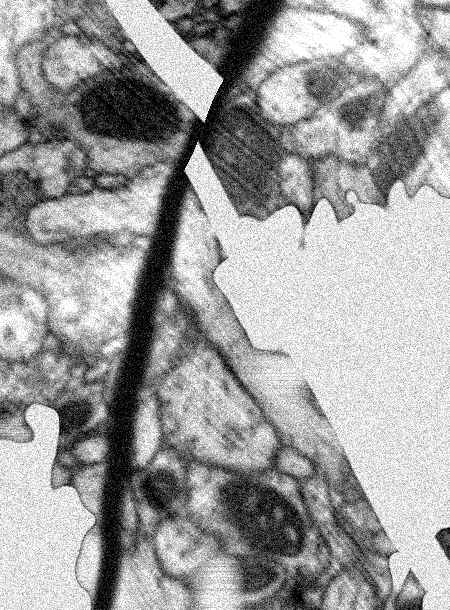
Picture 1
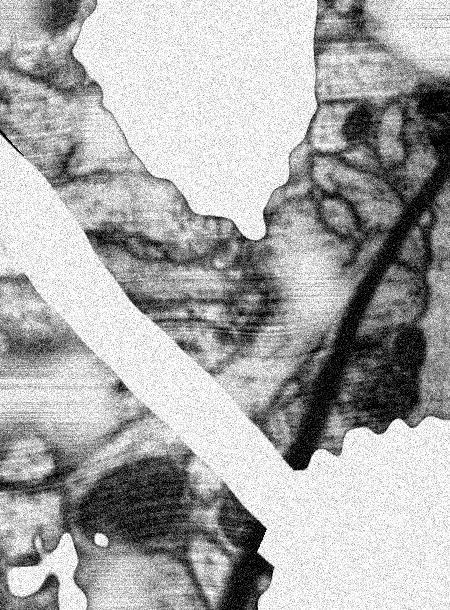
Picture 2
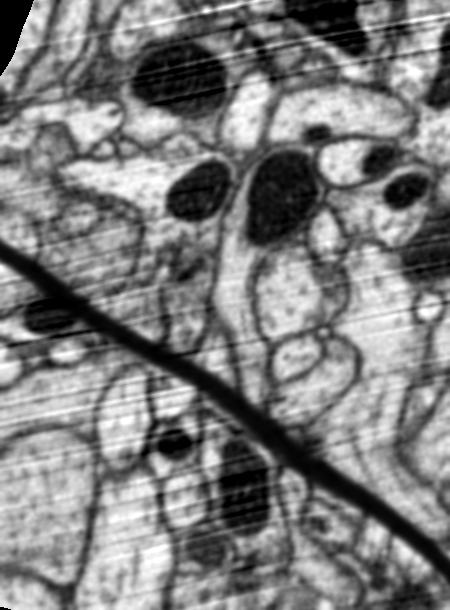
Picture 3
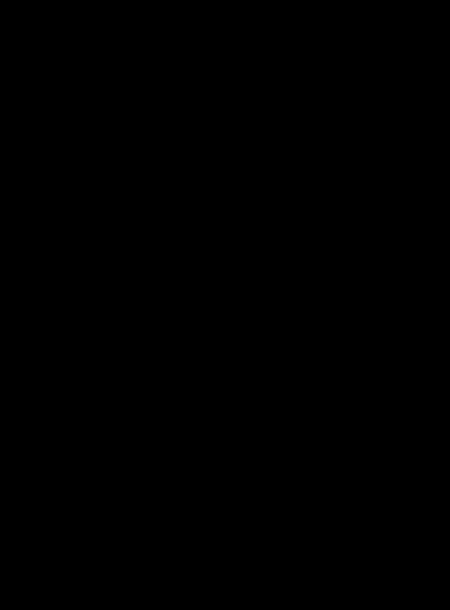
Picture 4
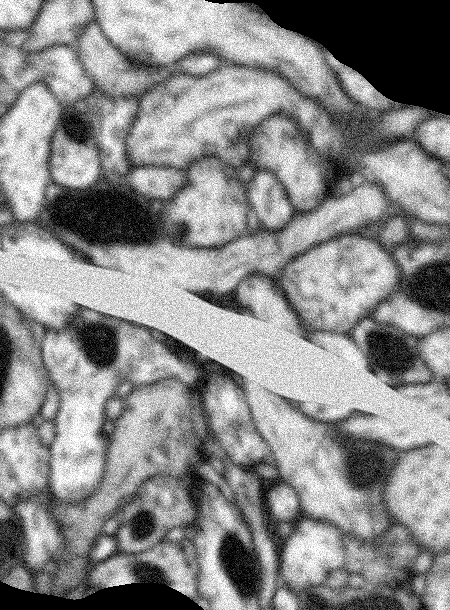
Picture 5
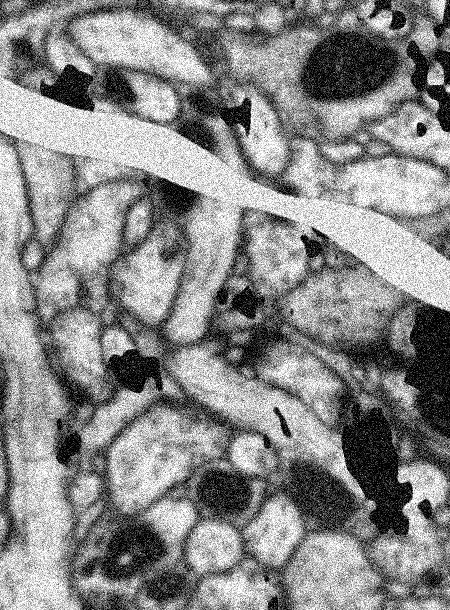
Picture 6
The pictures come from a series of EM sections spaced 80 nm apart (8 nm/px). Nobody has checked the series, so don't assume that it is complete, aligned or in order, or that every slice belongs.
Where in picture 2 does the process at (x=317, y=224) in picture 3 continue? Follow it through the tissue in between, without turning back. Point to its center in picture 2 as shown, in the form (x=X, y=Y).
(x=336, y=213)

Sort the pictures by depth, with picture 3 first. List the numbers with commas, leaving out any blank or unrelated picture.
3, 1, 5, 6, 2

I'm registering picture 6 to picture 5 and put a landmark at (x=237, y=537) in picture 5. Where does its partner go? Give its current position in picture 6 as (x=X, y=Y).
(x=421, y=407)

